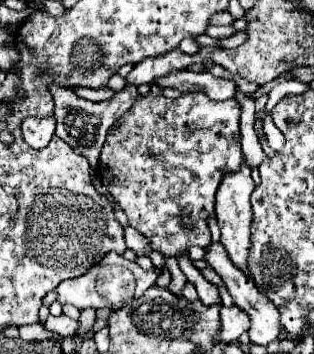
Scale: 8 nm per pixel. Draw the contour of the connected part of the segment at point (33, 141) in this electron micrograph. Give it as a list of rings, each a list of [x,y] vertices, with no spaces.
[[[54,117],[50,119],[24,119],[22,123],[22,135],[28,145],[34,149],[42,149],[50,143],[50,137],[54,135]]]

